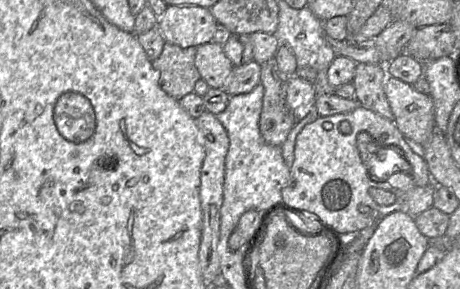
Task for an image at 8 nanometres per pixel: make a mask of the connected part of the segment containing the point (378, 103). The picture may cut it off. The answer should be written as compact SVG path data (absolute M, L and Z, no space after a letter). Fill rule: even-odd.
M357 63L352 84L355 88L355 99L361 106L394 121L384 91L387 76L385 65Z

